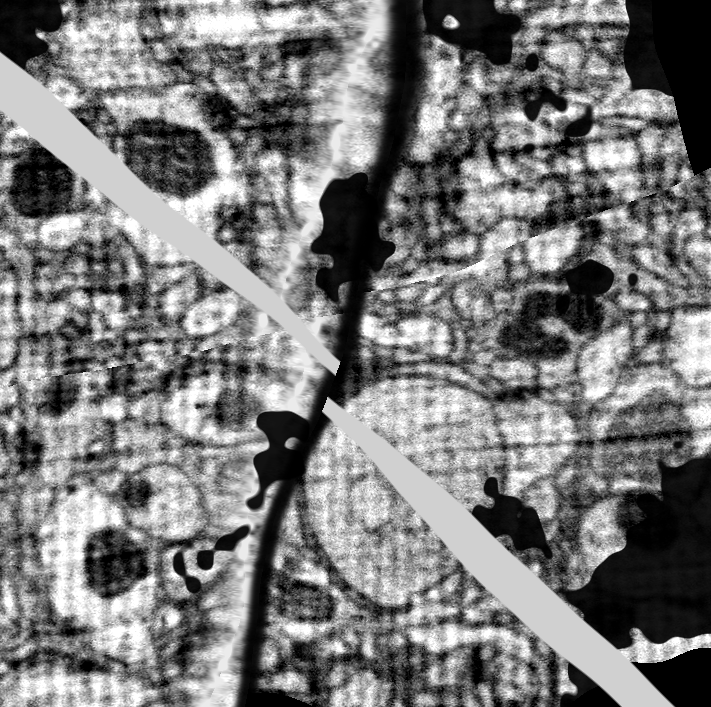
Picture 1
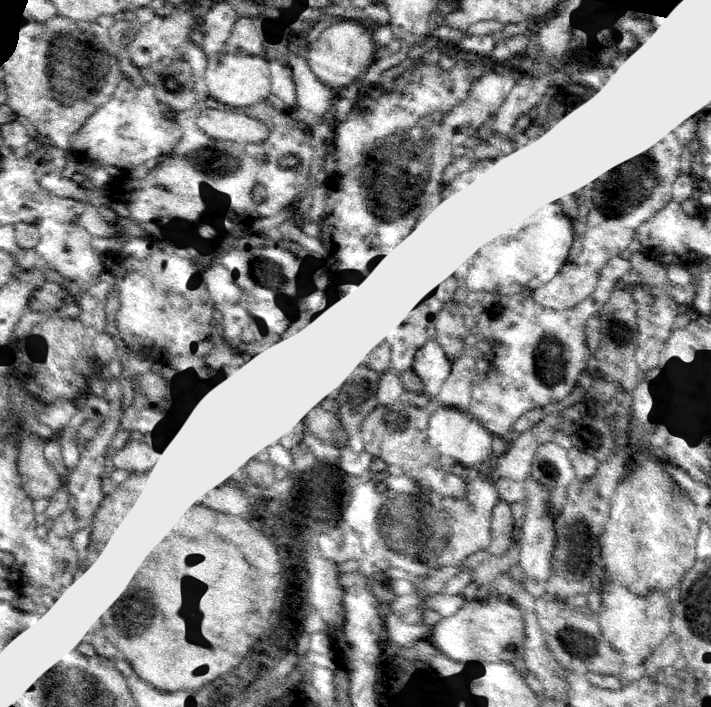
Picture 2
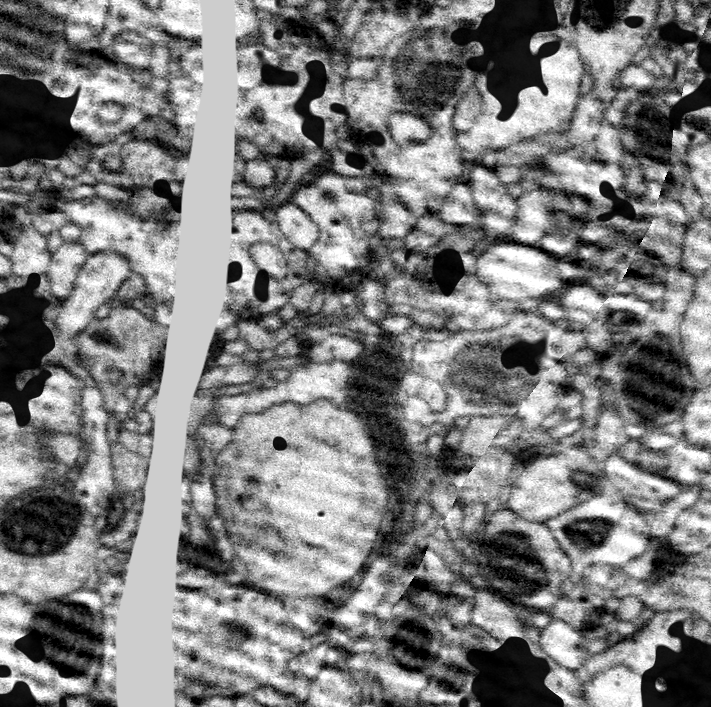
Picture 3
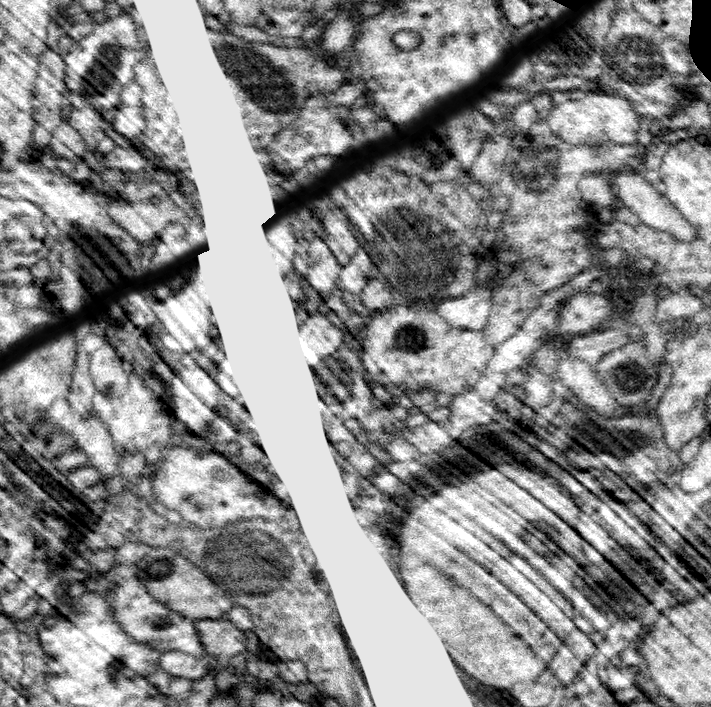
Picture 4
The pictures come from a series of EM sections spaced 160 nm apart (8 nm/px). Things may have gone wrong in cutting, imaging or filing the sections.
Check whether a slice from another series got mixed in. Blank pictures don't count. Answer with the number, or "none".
none

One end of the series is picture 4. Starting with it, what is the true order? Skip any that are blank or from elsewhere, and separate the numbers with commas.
4, 1, 3, 2

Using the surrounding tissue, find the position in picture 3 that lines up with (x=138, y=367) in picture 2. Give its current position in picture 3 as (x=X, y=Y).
(x=246, y=330)

